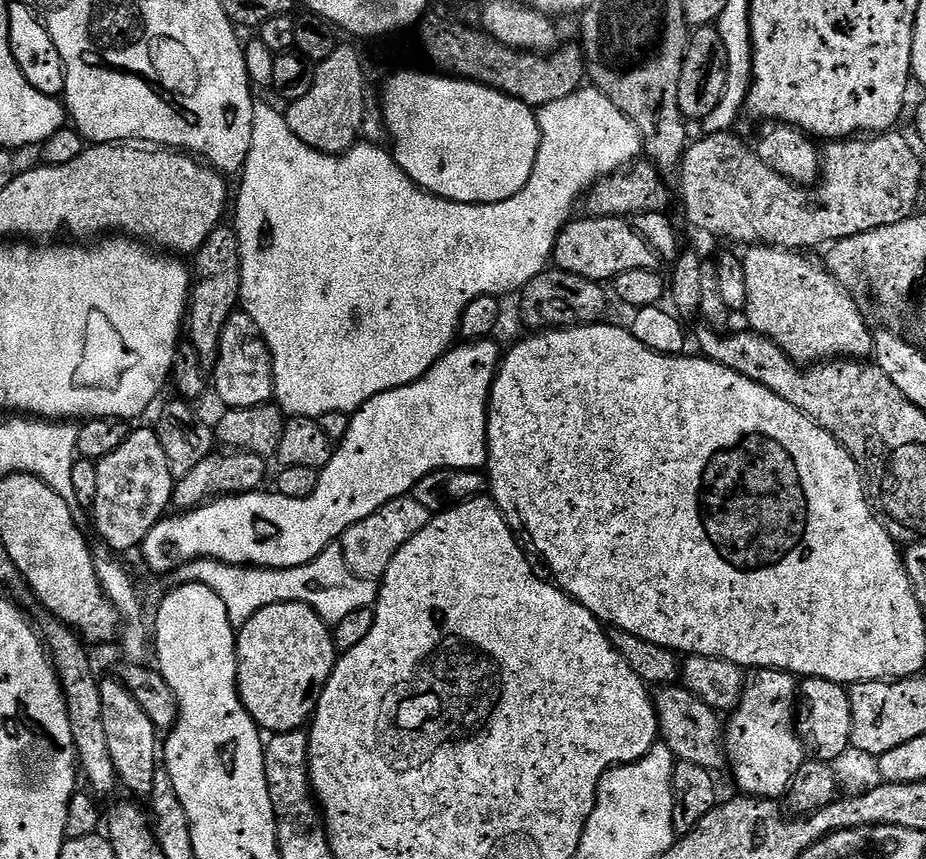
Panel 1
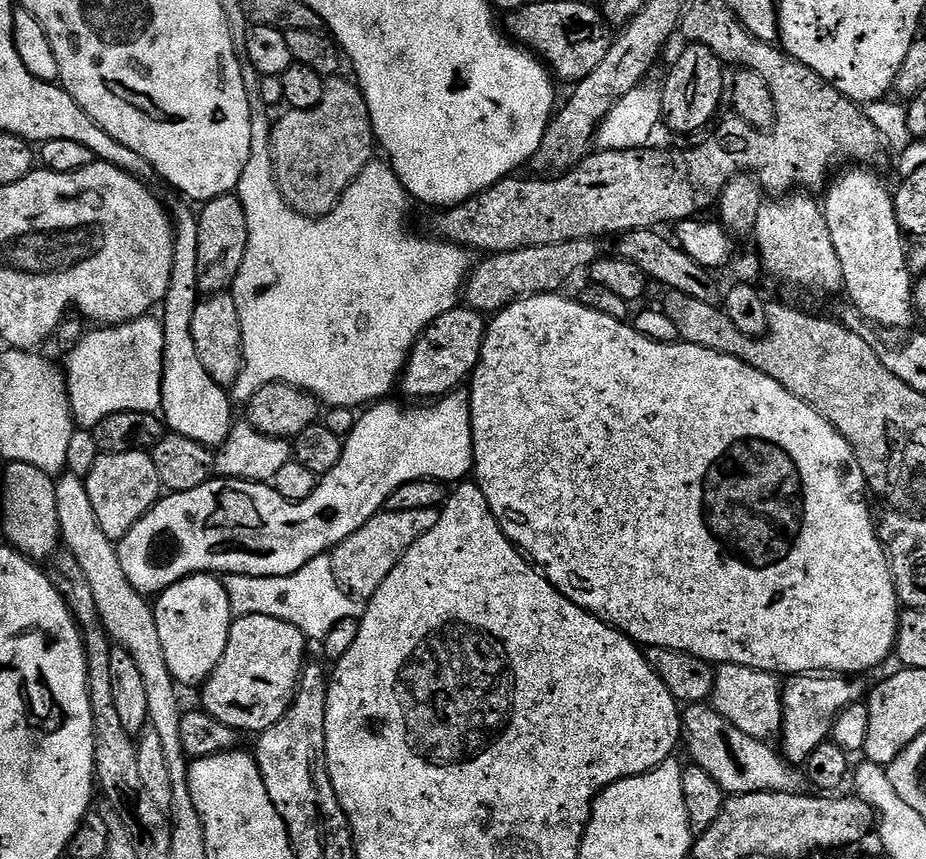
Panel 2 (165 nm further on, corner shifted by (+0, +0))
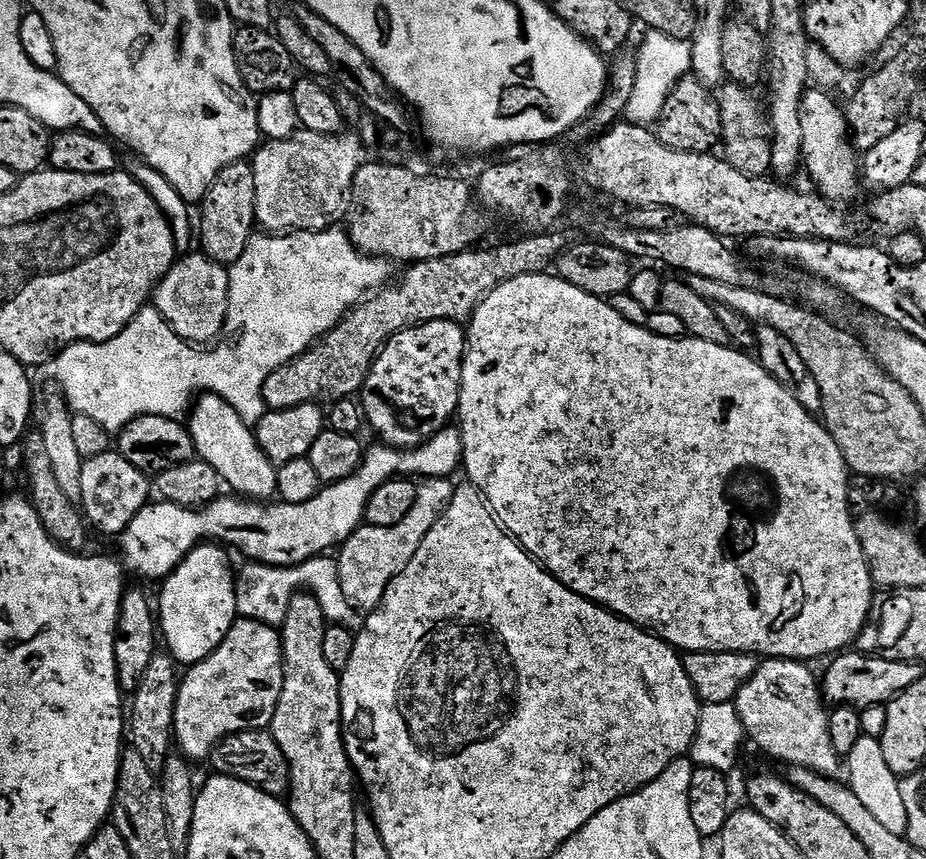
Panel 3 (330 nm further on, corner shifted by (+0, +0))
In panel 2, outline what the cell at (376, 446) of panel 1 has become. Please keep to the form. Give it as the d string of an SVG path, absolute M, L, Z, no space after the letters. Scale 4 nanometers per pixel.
M457 390L448 393L446 396L439 397L435 402L428 402L423 406L412 406L416 408L404 409L400 404L388 403L373 403L359 413L359 415L361 414L360 421L353 426L352 433L346 436L344 440L342 458L338 462L338 466L334 466L334 470L330 470L325 476L319 477L314 494L310 494L310 498L306 498L302 502L289 502L286 498L282 498L282 494L278 494L271 483L255 484L249 480L226 480L223 478L208 480L202 486L198 486L198 490L173 492L157 500L156 505L144 515L142 522L138 522L138 526L134 526L134 530L130 530L130 534L126 534L126 538L119 541L118 544L122 570L126 570L126 578L130 578L130 586L134 586L138 591L145 594L162 594L178 581L197 574L261 576L262 578L294 574L298 570L302 570L302 566L306 566L306 562L310 562L314 557L331 553L337 544L341 544L346 538L350 538L350 534L354 534L354 530L358 530L366 521L374 518L376 513L387 505L390 494L394 494L394 490L398 490L398 486L406 486L406 482L414 482L415 480L438 480L441 482L452 480L451 482L460 482L467 477L464 476L467 472L469 475L473 471L472 402L467 391Z

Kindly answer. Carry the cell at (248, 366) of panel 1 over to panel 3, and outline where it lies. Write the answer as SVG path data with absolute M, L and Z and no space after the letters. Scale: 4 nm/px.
M203 254L192 255L177 259L171 270L160 279L154 289L154 307L181 341L188 343L189 340L192 346L208 346L224 330L228 313L229 269Z

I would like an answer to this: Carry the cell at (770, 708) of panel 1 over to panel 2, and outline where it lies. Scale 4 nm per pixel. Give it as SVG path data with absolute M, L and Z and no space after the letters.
M801 674L789 676L783 681L784 726L782 737L784 736L784 748L782 747L782 755L789 764L800 766L808 761L814 750L831 737L832 727L838 714L842 714L842 710L846 710L846 706L861 703L865 699L866 687L864 688L864 684L860 680L863 679L853 678L848 674Z

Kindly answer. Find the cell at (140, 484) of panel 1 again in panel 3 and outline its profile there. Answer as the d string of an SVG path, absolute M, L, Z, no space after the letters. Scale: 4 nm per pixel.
M110 450L106 454L98 454L98 458L90 458L82 466L82 486L80 487L79 507L85 521L94 529L105 532L113 538L119 537L134 522L141 510L150 502L149 473L138 470L131 462L126 462L122 454Z

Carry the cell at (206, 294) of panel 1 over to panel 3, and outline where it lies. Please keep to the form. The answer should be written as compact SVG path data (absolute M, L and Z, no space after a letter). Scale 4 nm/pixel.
M251 163L231 164L222 169L218 178L214 178L199 208L198 244L204 247L201 248L203 255L225 266L236 264L257 227L254 170Z

